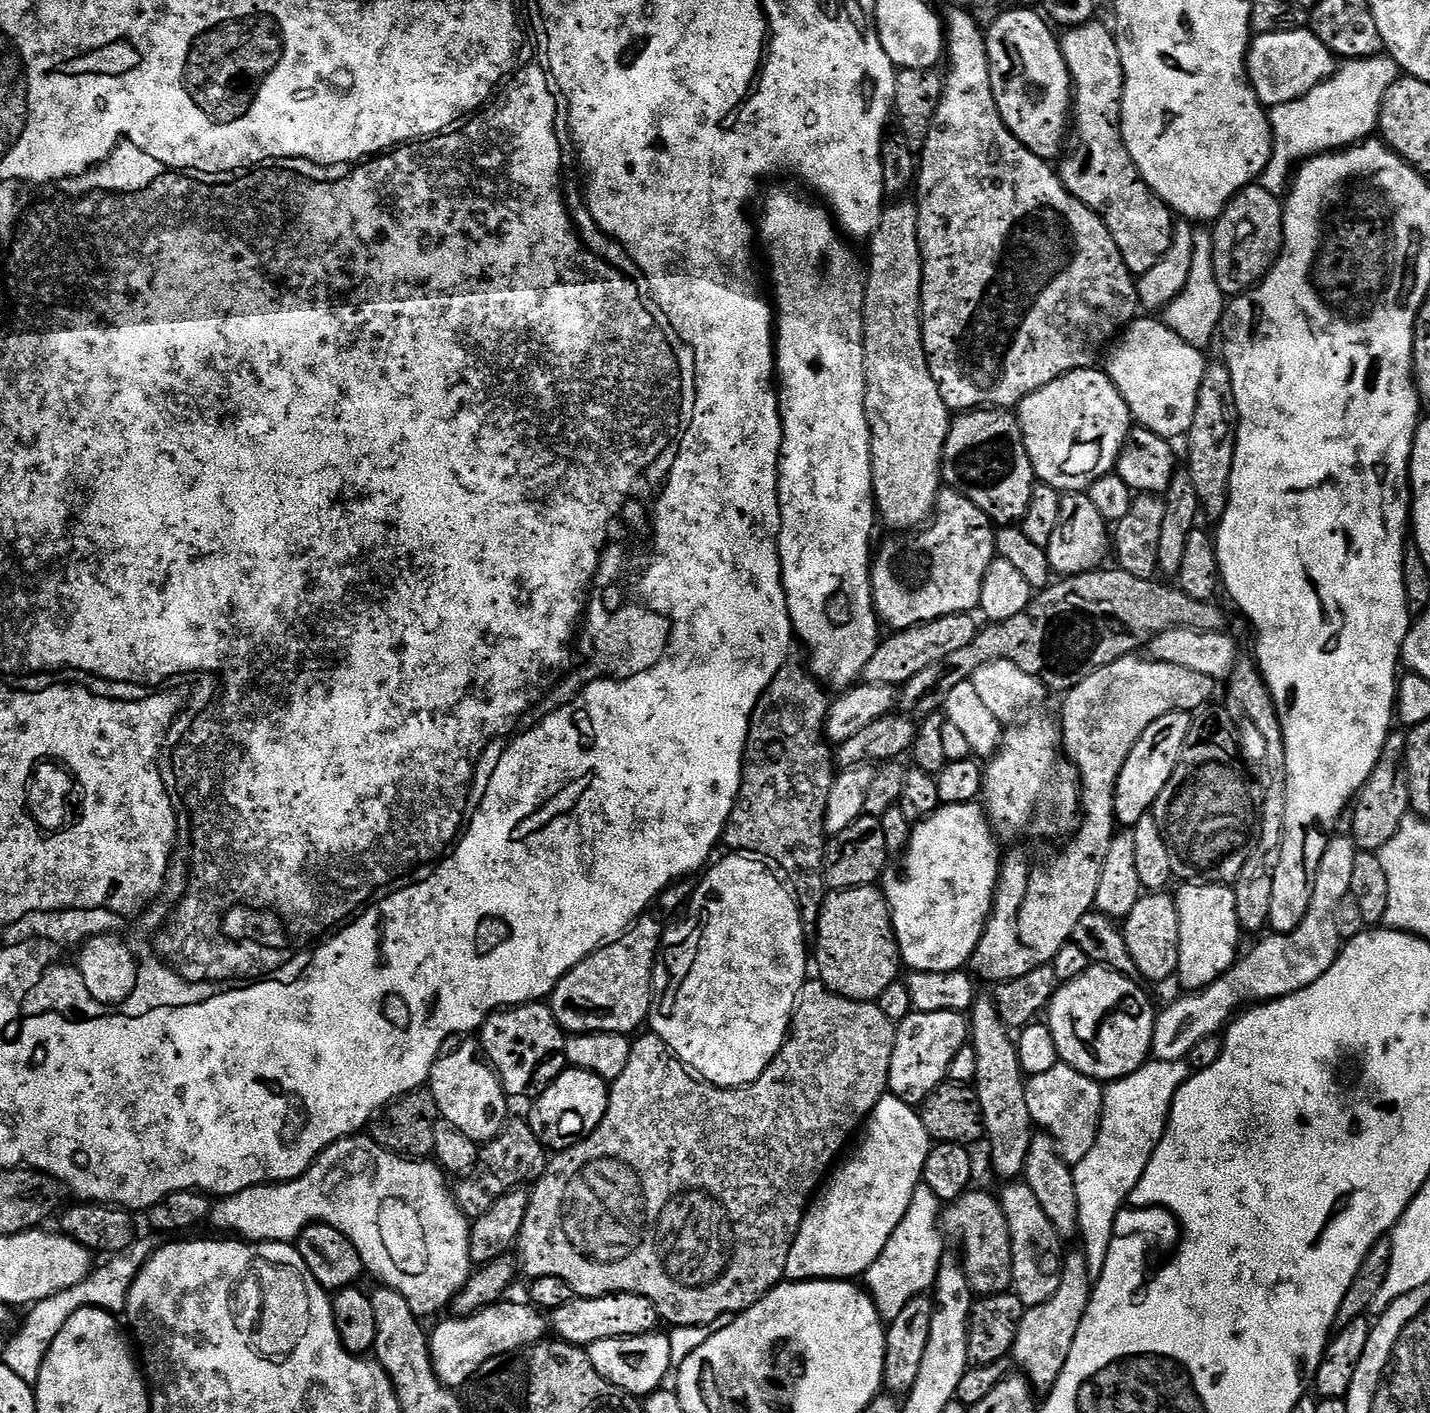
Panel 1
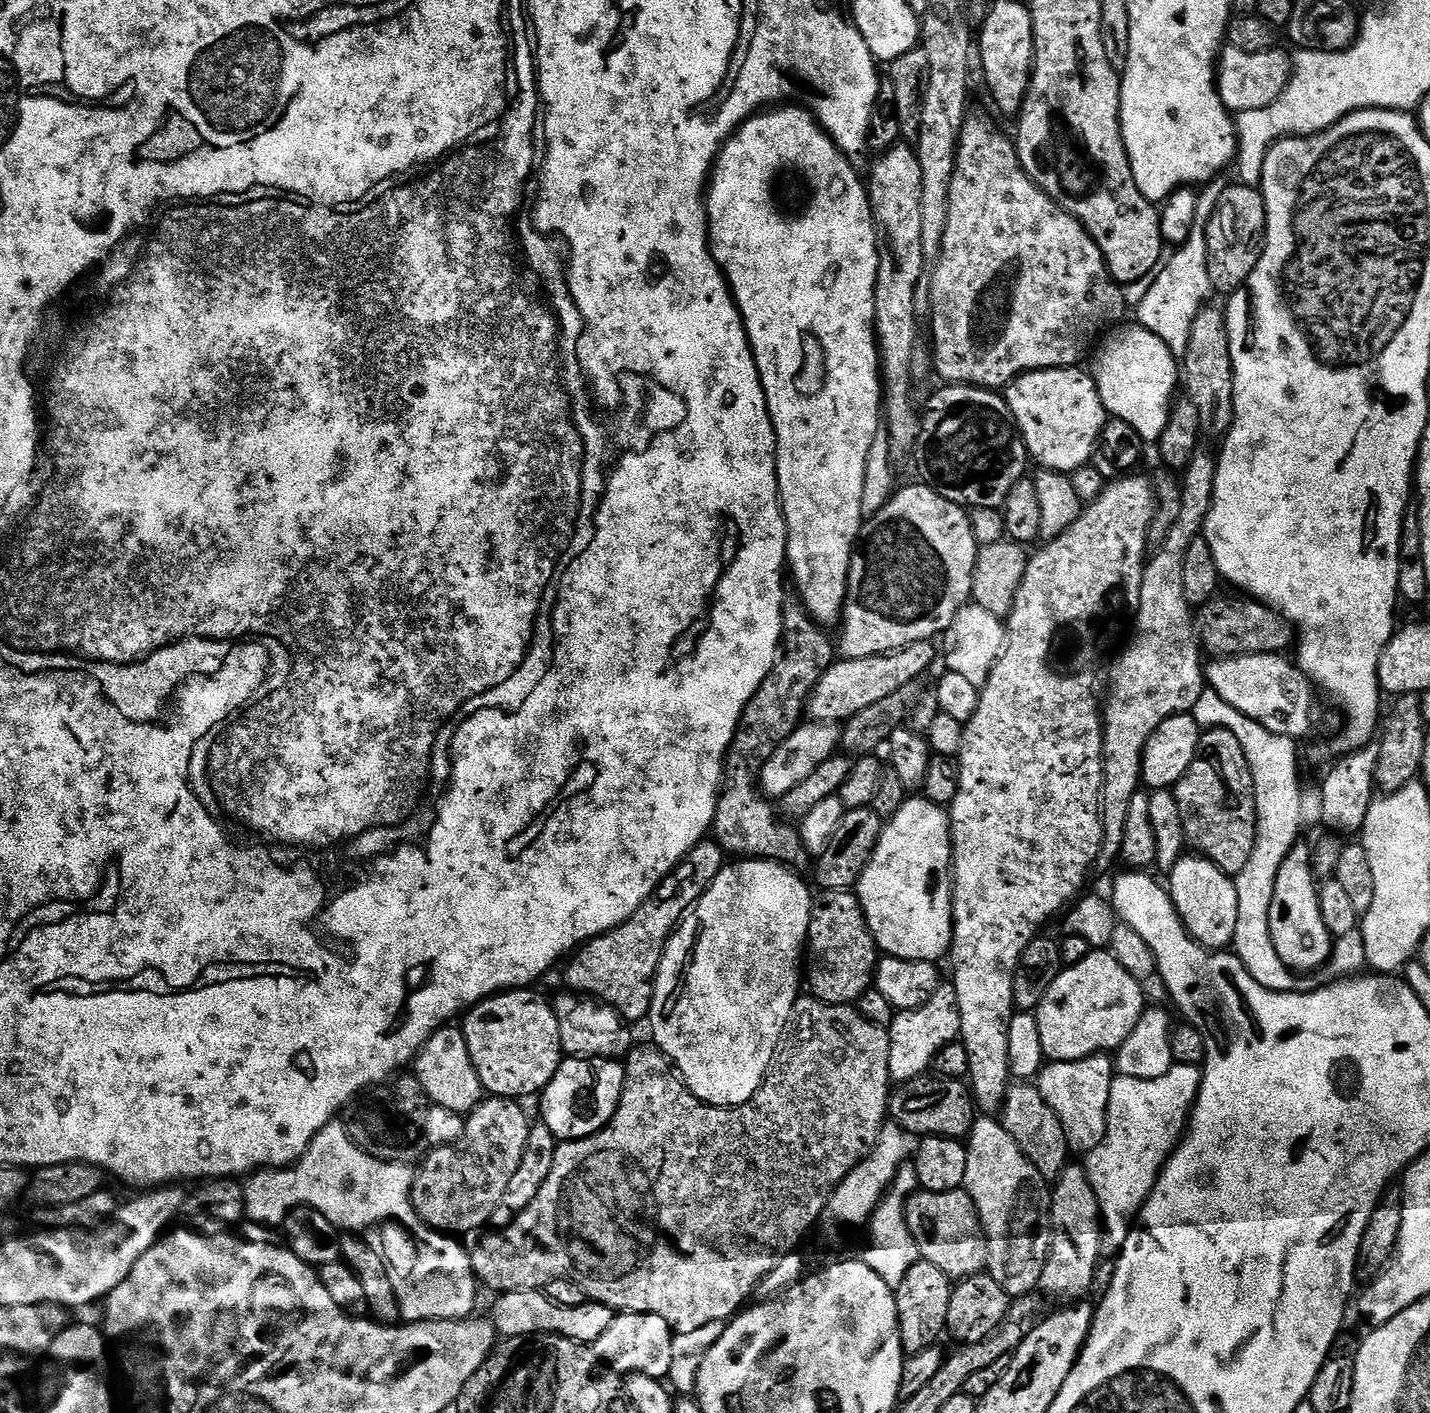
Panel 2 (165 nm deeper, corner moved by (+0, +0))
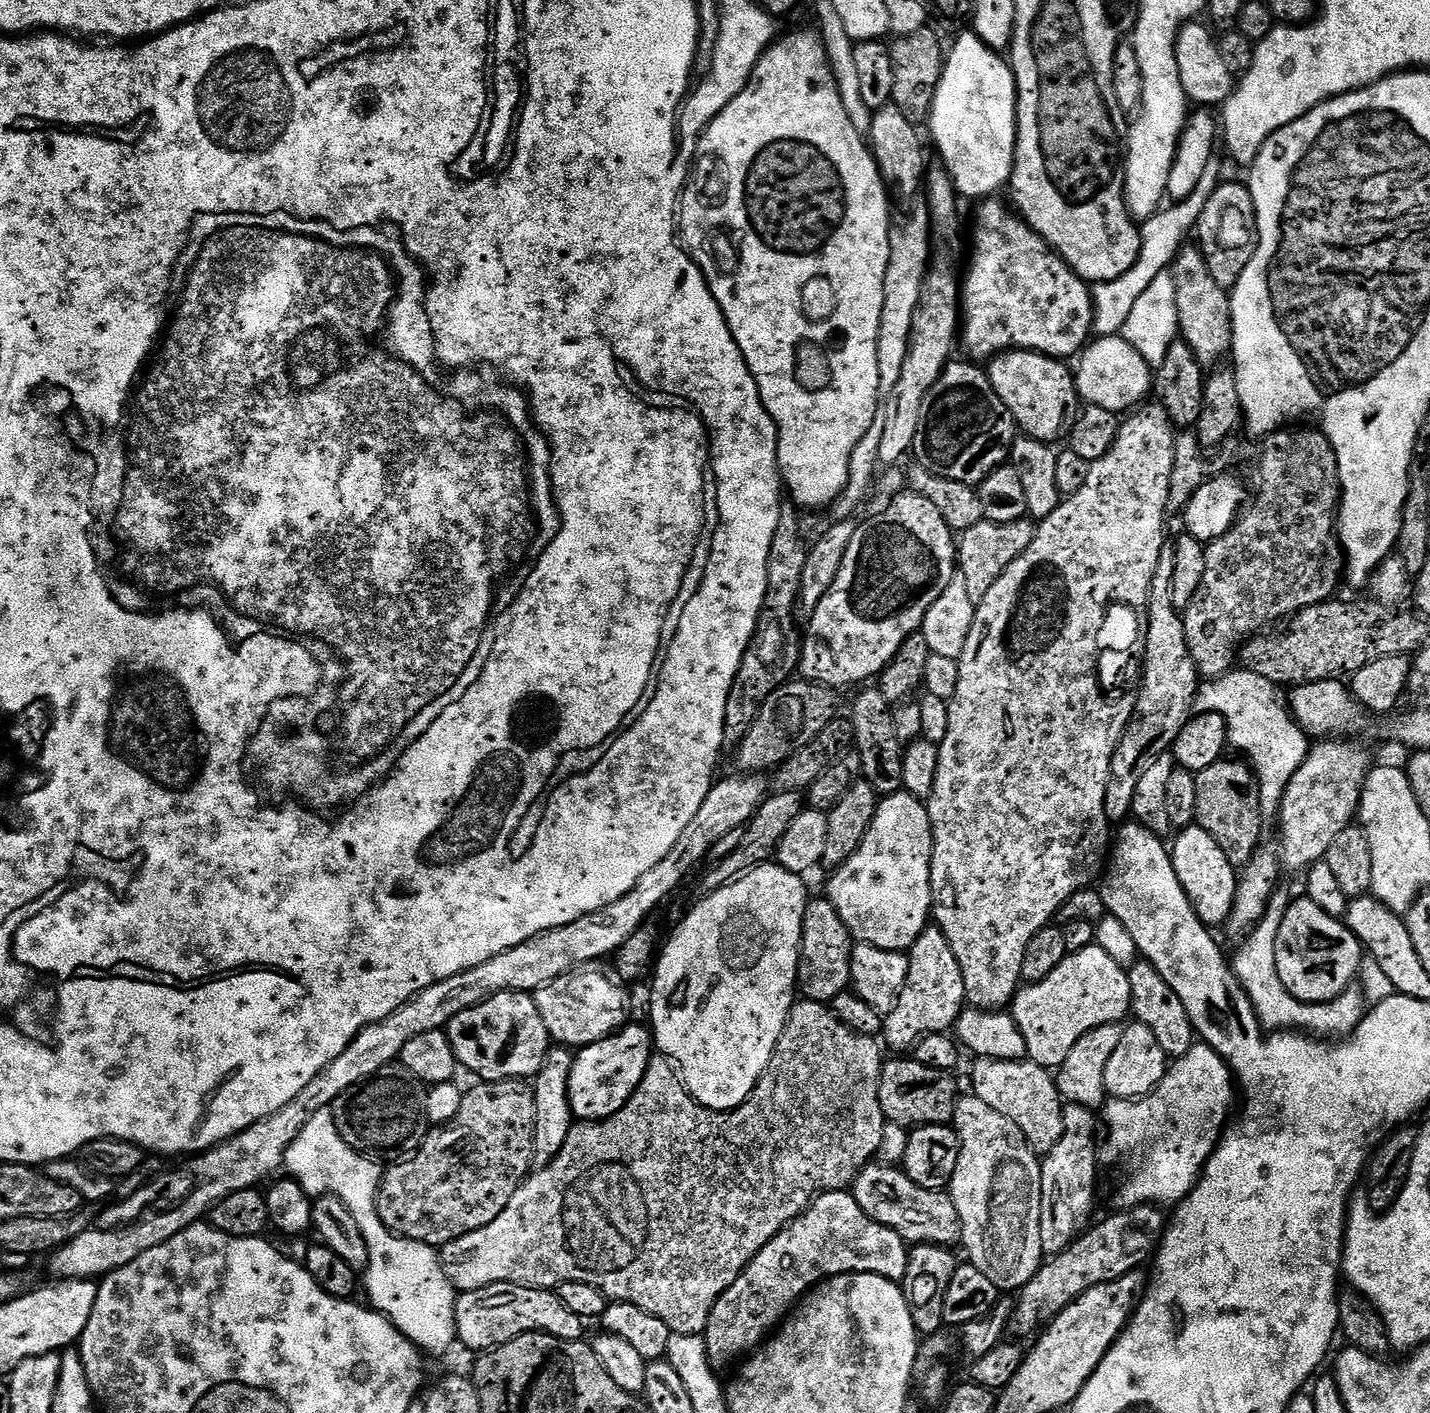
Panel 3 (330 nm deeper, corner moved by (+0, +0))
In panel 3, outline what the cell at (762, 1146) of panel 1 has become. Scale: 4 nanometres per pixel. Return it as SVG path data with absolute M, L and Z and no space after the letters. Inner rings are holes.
M801 999L793 1004L786 1026L780 1035L778 1046L756 1084L747 1102L731 1112L715 1112L703 1108L689 1094L683 1079L671 1060L663 1054L653 1055L646 1074L634 1090L634 1094L614 1114L605 1120L580 1122L570 1130L566 1146L544 1168L533 1171L520 1189L510 1198L506 1210L486 1226L470 1234L462 1234L454 1242L439 1249L440 1261L446 1278L457 1293L482 1290L495 1284L525 1284L527 1288L559 1289L562 1282L586 1282L594 1286L609 1301L617 1304L633 1304L654 1318L662 1318L666 1326L677 1336L699 1336L708 1328L708 1319L718 1298L744 1273L744 1267L758 1255L766 1242L788 1225L793 1224L813 1200L823 1192L839 1192L856 1181L856 1176L877 1159L876 1151L884 1144L886 1121L882 1114L882 1102L878 1098L880 1071L884 1068L885 1057L880 1056L881 1045L870 1036L863 1036L850 1030L833 1014L828 1004L817 1004L814 1000Z

